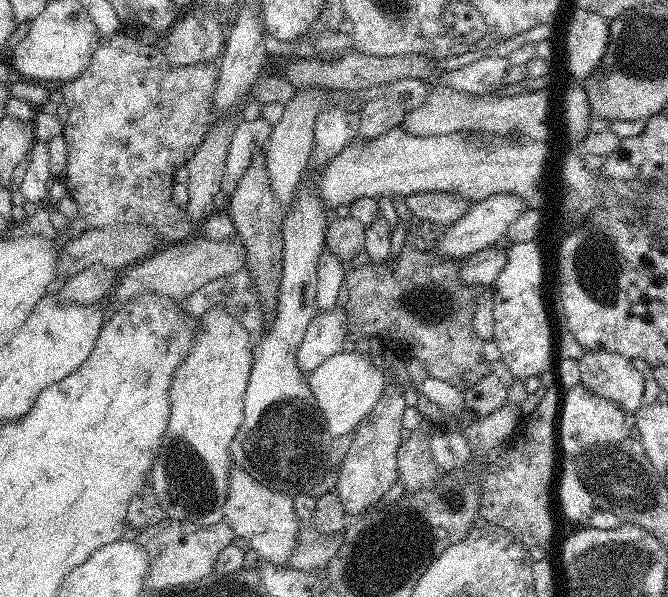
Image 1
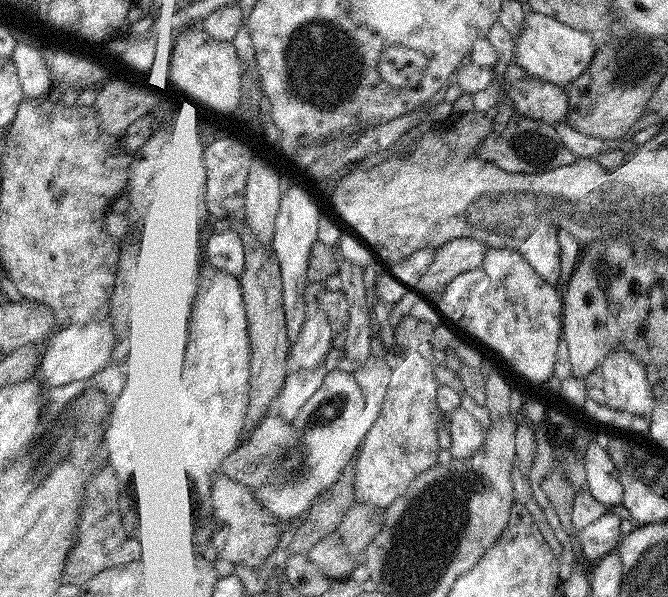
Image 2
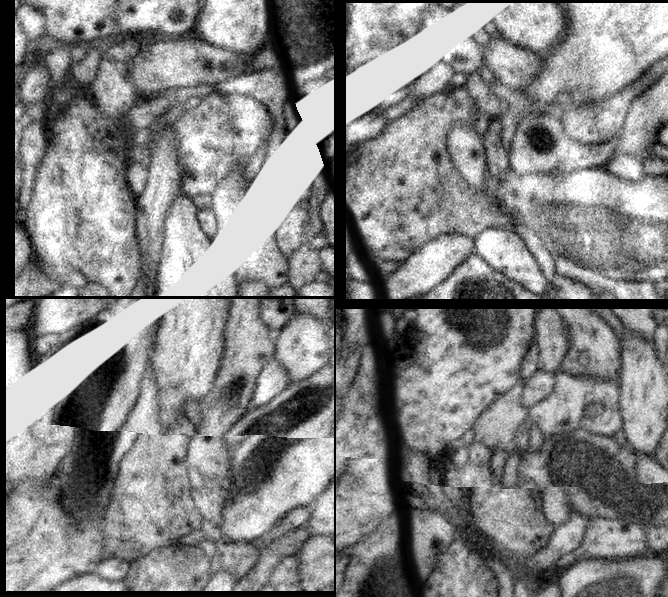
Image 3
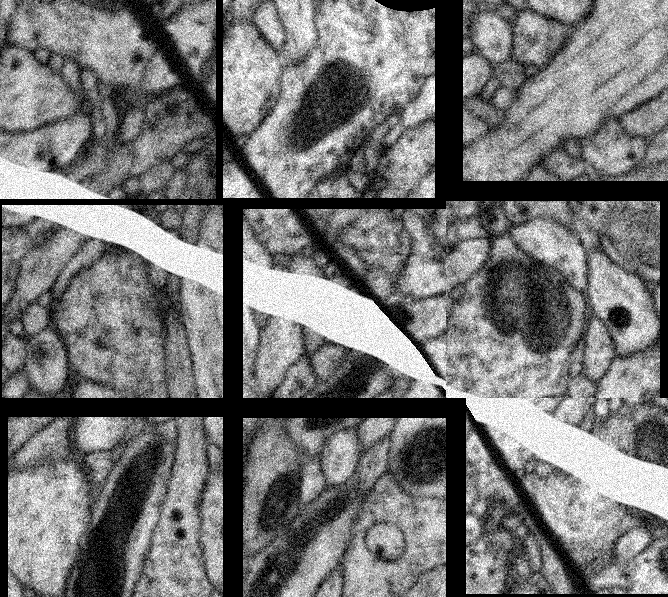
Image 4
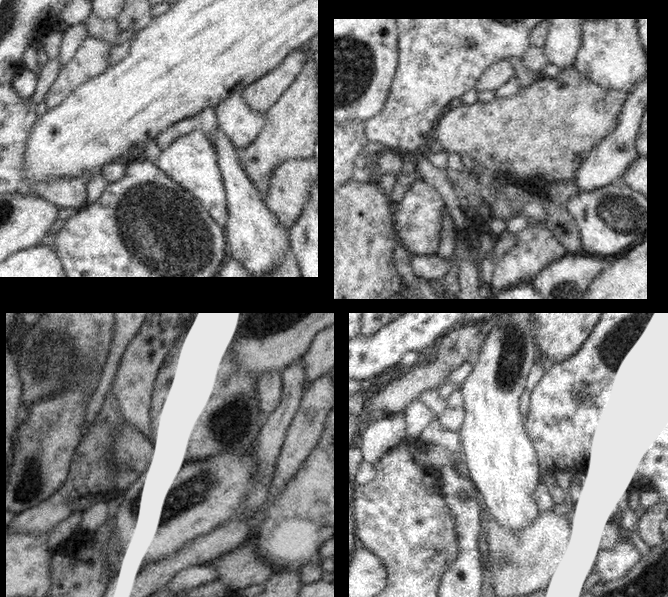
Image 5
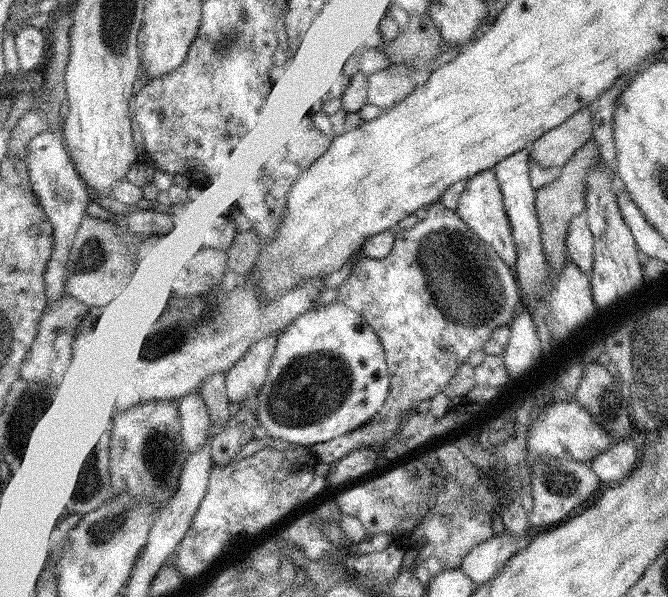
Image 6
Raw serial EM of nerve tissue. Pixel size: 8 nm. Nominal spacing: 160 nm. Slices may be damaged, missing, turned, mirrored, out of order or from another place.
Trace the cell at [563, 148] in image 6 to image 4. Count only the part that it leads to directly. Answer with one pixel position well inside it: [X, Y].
[647, 120]

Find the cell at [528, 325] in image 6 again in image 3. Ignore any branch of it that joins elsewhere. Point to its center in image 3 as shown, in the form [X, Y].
[551, 331]

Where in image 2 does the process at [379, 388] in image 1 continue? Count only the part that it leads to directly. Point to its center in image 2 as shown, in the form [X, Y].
[333, 419]

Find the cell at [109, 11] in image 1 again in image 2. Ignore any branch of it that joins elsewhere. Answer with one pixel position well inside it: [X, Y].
[37, 76]

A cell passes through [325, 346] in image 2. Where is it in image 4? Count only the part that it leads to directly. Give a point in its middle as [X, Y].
[343, 452]

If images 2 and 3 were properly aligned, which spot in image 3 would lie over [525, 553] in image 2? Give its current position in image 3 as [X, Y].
[465, 584]

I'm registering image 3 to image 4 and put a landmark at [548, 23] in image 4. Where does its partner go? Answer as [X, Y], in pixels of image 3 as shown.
[499, 32]

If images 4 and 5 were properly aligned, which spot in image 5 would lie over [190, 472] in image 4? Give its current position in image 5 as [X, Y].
[141, 341]

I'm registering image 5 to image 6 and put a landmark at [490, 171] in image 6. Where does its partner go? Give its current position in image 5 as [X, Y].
[193, 126]

